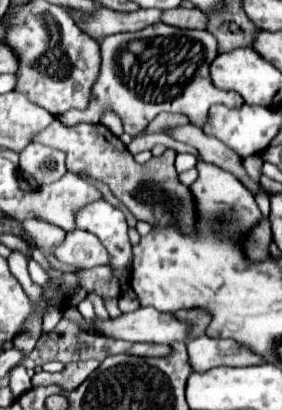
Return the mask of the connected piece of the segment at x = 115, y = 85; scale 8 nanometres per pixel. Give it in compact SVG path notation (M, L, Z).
M156 23L154 27L146 27L136 33L118 33L108 35L102 39L102 69L98 83L94 85L94 99L90 101L90 107L84 111L70 109L62 113L58 119L66 125L78 125L82 121L86 123L98 123L100 115L106 107L110 107L114 113L118 113L124 121L124 131L128 135L142 133L148 123L162 111L178 111L186 113L190 117L192 125L202 127L202 119L206 119L206 111L214 103L224 103L228 107L238 107L244 103L244 99L236 91L224 91L216 89L210 79L210 63L218 57L218 43L214 35L208 31L194 31L194 29L178 29L170 27L166 23Z

